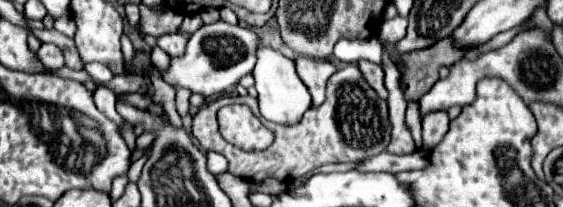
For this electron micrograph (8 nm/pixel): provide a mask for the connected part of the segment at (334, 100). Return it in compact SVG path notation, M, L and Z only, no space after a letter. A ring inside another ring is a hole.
M349 63L341 67L335 75L329 77L327 83L327 97L325 103L319 107L309 107L305 111L301 123L295 125L279 125L269 123L259 112L258 99L251 95L225 95L215 99L213 103L203 105L193 115L191 135L201 143L205 151L217 151L229 161L229 173L245 179L245 181L263 181L263 179L279 179L289 181L303 177L305 173L325 165L325 163L359 163L373 155L379 155L385 151L391 139L391 123L387 115L387 103L369 87L369 83L363 79L359 67L355 63ZM229 103L247 103L253 113L261 120L265 127L269 127L275 133L275 141L265 151L243 151L231 143L227 143L217 125L217 111L223 105Z

